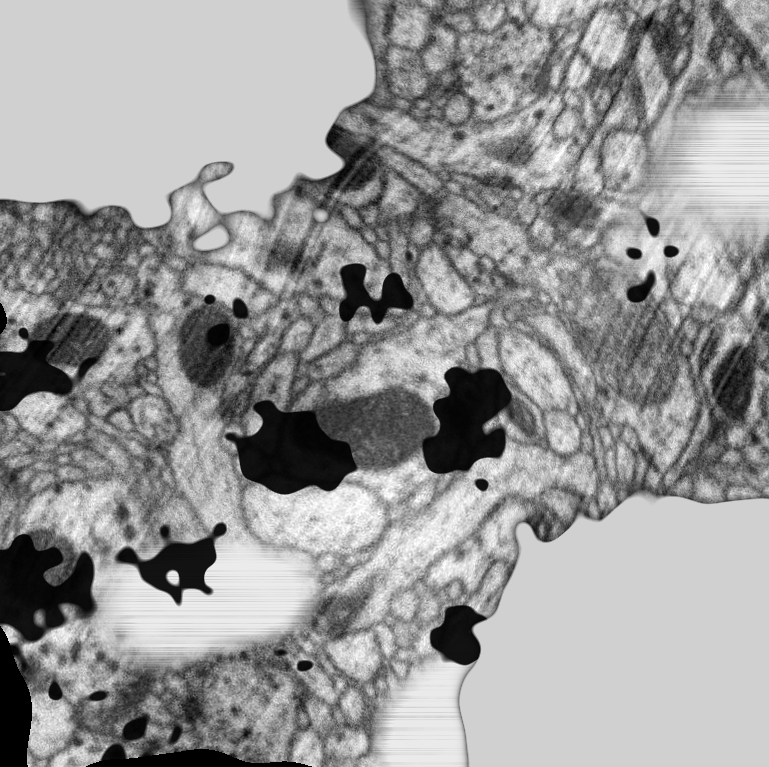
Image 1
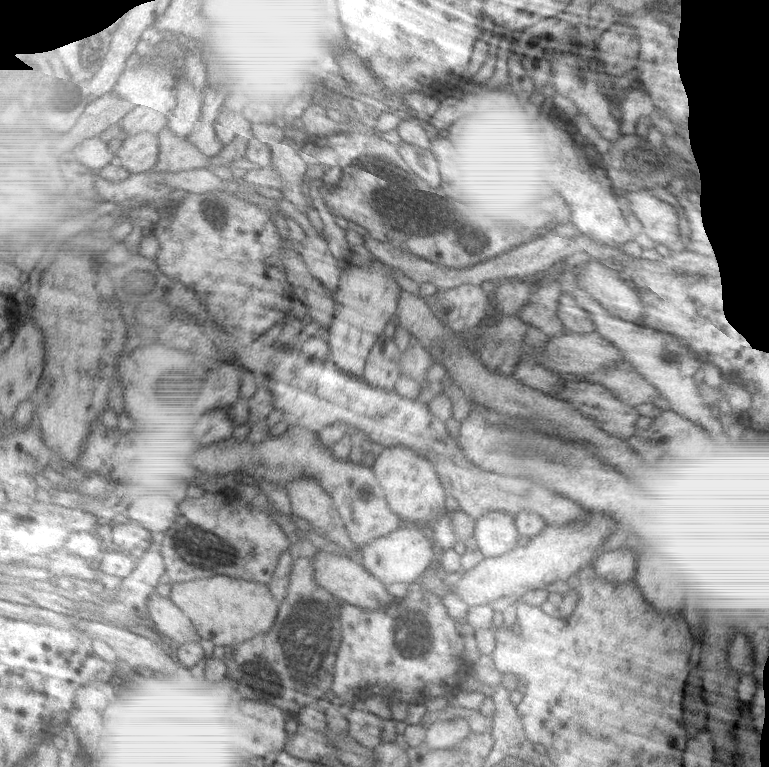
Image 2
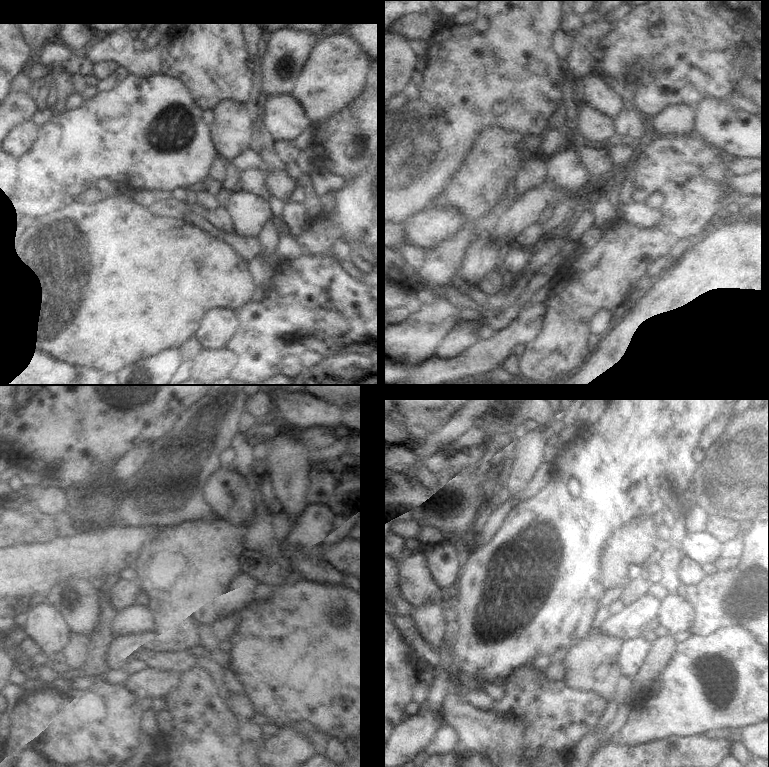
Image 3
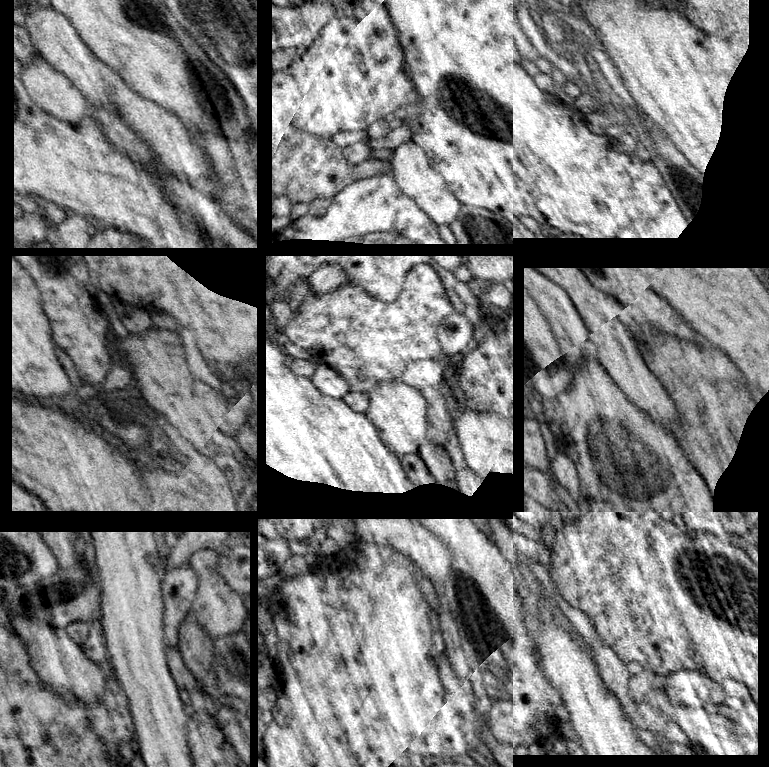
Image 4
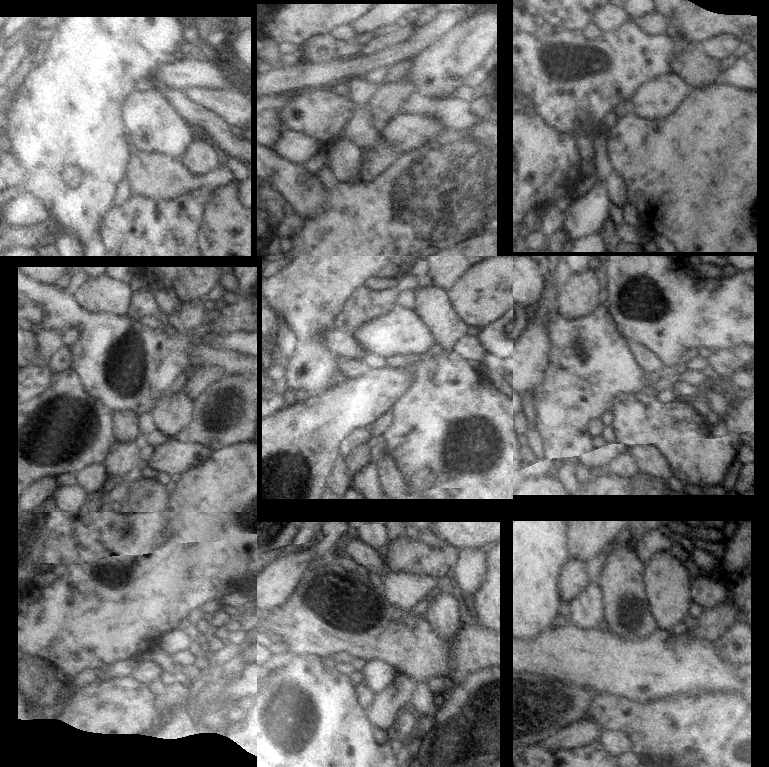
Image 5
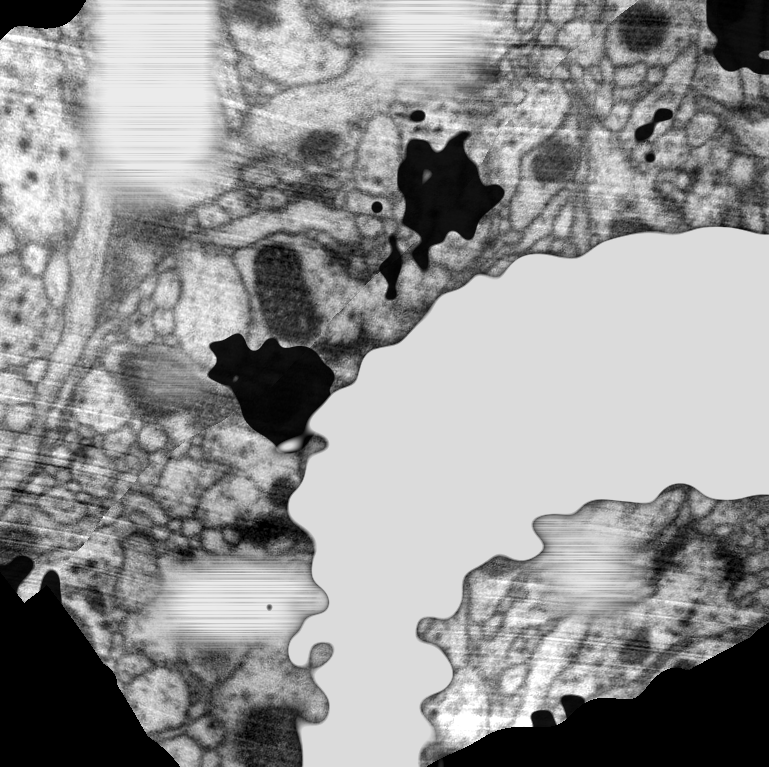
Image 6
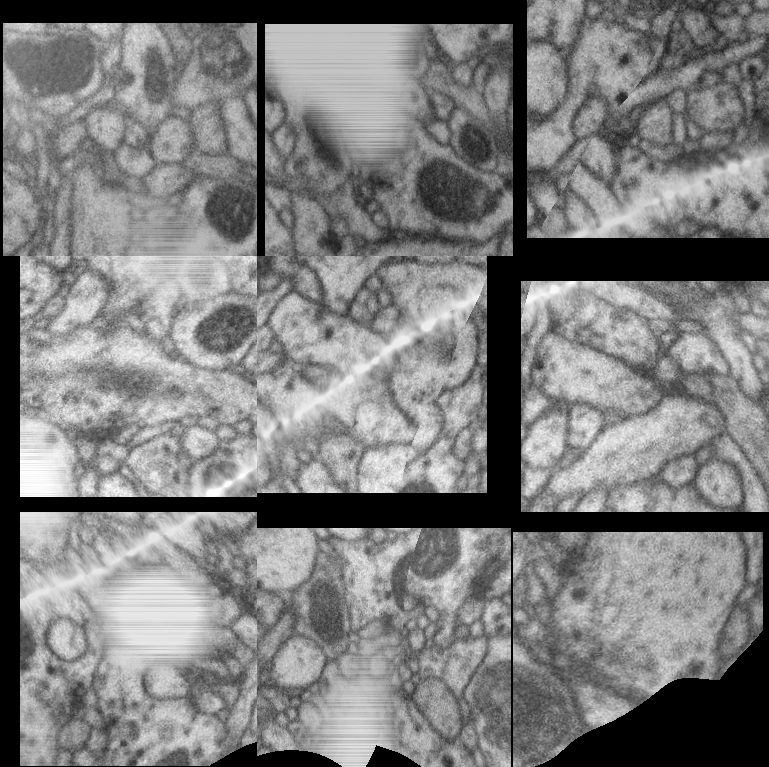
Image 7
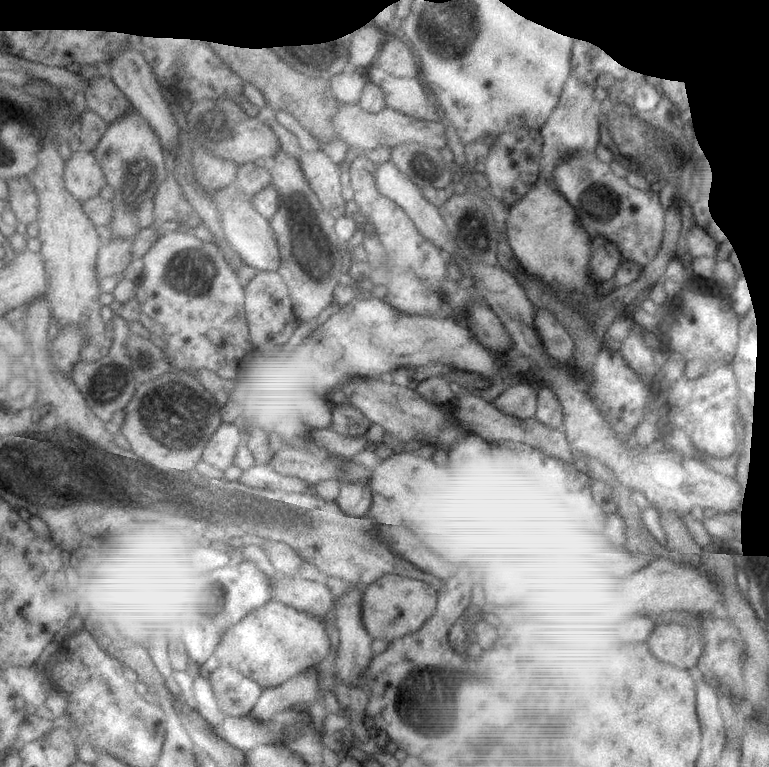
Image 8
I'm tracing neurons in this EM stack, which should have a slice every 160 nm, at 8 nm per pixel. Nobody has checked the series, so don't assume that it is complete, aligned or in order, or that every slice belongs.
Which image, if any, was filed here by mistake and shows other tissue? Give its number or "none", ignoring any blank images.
4

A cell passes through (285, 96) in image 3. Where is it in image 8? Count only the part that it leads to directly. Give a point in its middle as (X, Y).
(395, 605)

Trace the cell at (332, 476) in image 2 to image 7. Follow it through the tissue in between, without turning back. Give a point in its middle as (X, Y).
(367, 407)

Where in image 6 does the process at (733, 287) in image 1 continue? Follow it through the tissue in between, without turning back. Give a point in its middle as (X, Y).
(622, 523)

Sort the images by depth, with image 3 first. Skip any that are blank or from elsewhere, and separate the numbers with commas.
3, 5, 1, 6, 2, 7, 8

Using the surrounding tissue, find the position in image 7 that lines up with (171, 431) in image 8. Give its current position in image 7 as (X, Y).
(221, 334)

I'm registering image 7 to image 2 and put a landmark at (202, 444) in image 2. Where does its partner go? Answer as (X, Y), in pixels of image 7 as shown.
(246, 382)

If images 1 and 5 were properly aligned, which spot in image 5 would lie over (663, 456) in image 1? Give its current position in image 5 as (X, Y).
(575, 170)

